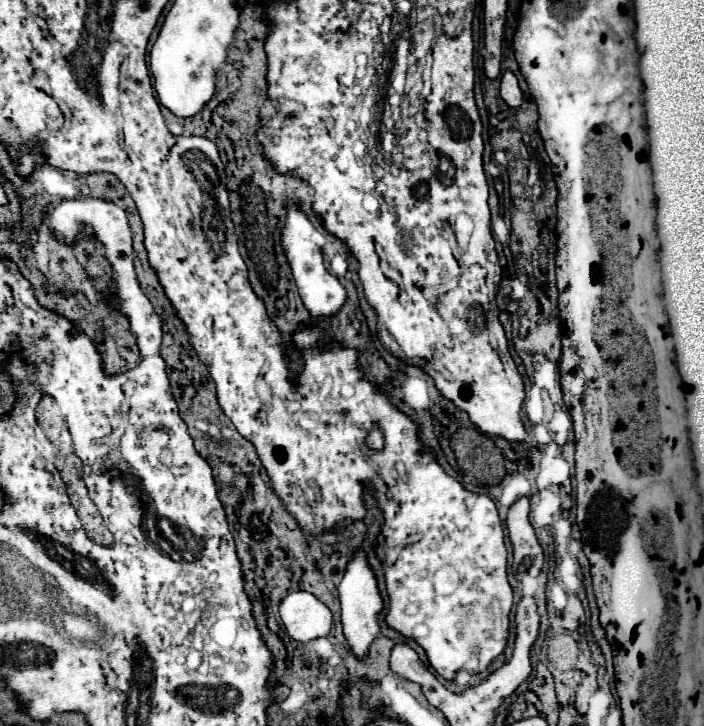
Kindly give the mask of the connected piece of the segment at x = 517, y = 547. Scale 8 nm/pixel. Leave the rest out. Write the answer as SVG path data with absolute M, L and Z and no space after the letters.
M520 497L508 511L508 523L510 523L510 541L514 547L514 561L512 569L520 569L518 577L538 577L540 569L544 565L544 551L536 539L534 527L528 519L530 511L530 499Z

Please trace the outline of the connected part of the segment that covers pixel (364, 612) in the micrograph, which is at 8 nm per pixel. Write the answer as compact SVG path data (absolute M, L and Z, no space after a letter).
M358 551L352 557L352 561L348 563L346 575L340 581L340 585L338 585L338 593L340 593L340 603L342 603L342 629L344 629L344 637L346 637L348 645L350 645L350 651L358 659L366 659L370 643L380 633L378 613L382 611L382 597L378 593L376 577L374 577L372 569L368 567L366 557L364 557L362 551Z

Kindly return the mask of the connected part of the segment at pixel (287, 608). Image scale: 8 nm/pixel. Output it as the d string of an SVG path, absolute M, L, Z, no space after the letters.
M290 593L280 605L280 613L288 633L292 633L292 639L305 643L330 633L332 613L310 593Z

